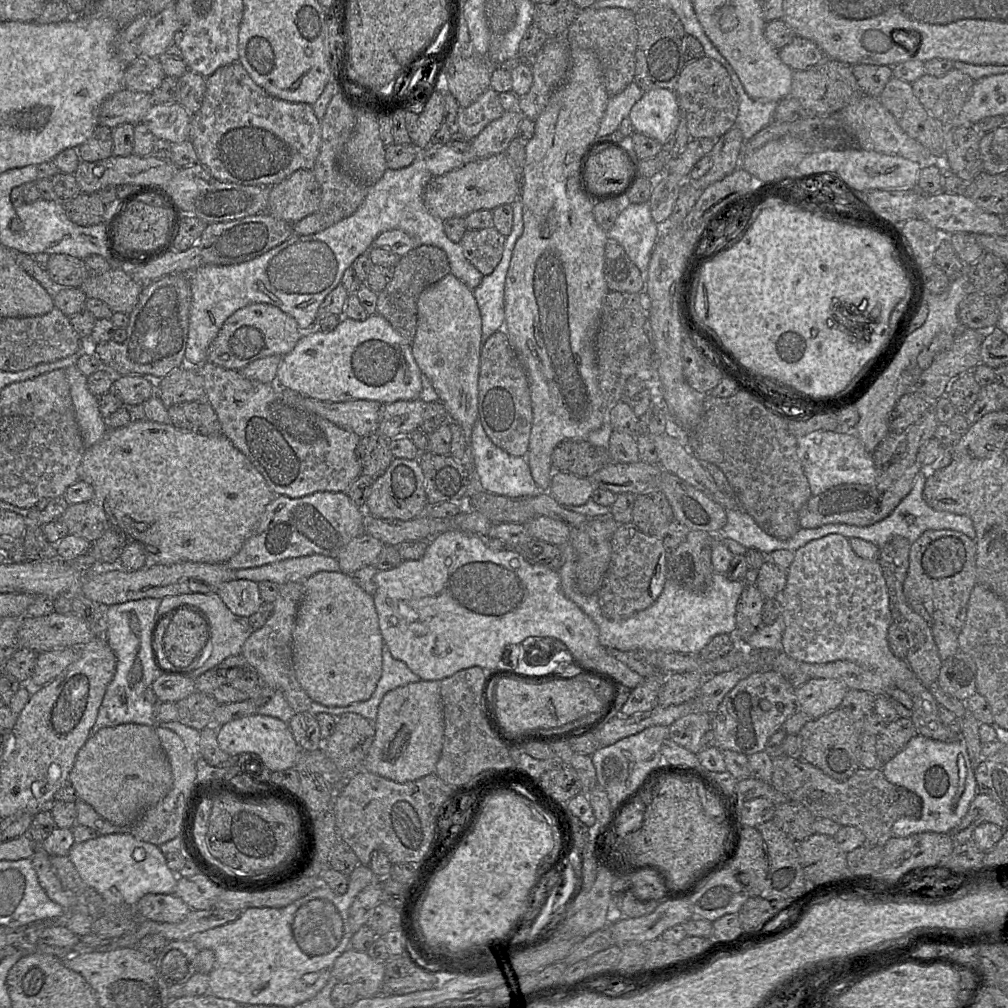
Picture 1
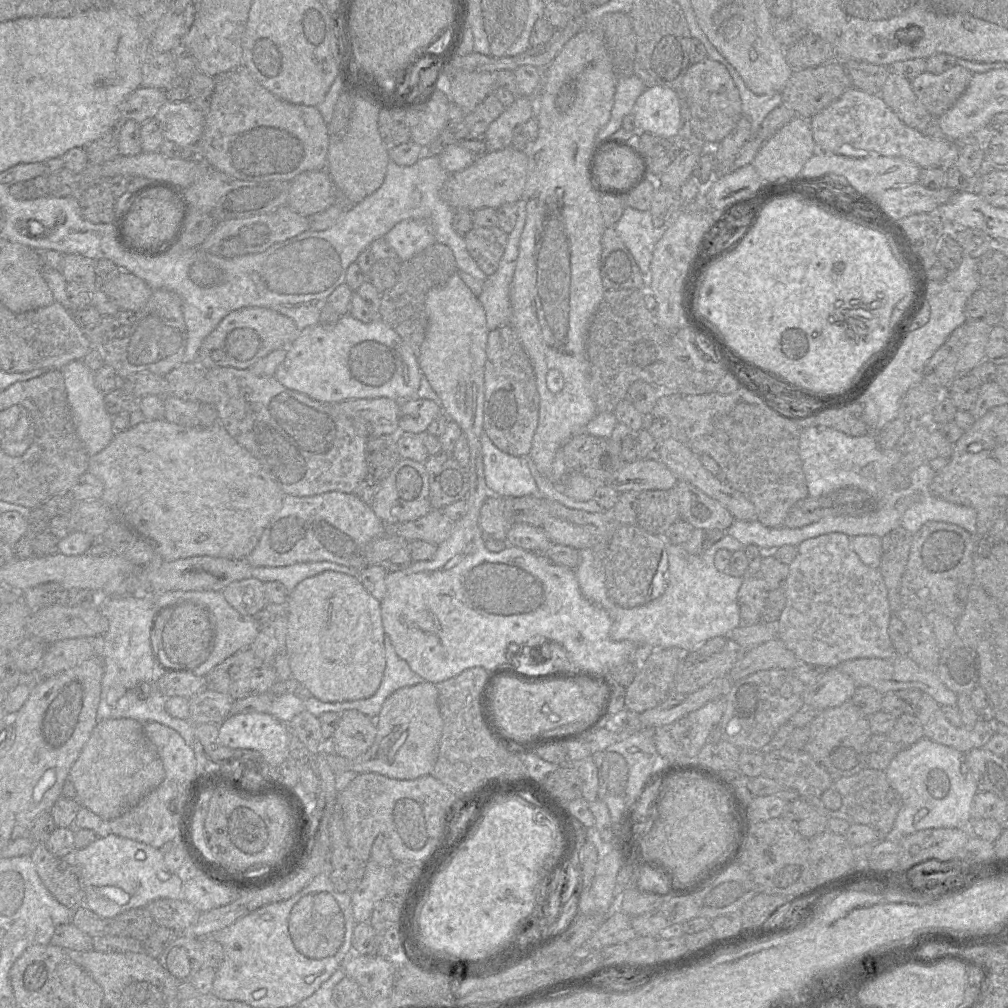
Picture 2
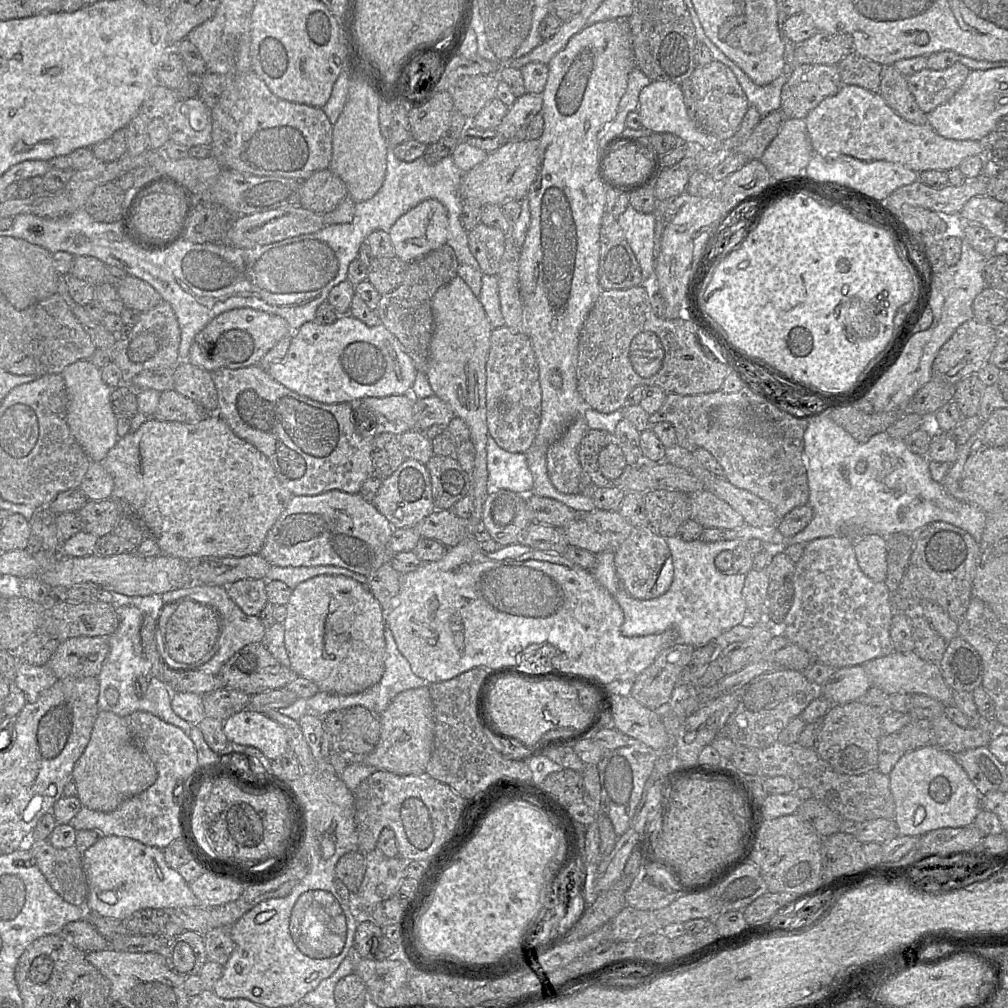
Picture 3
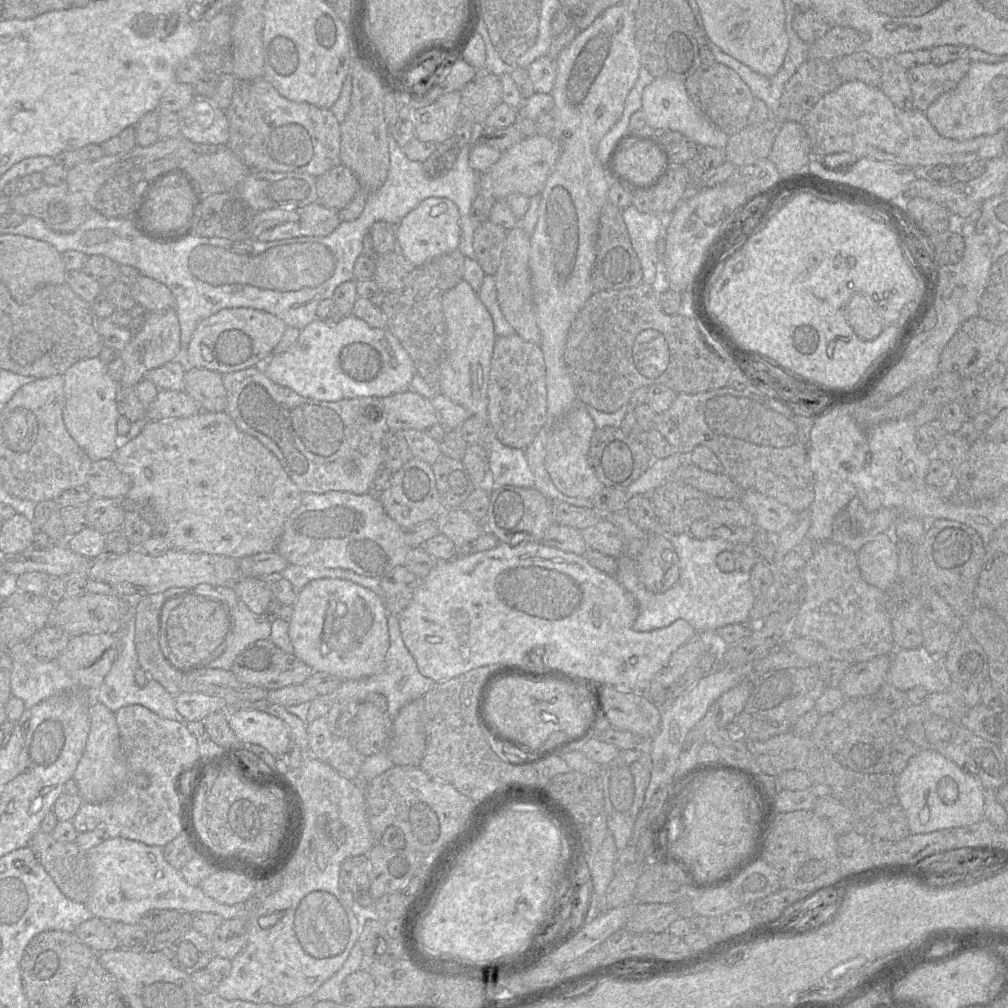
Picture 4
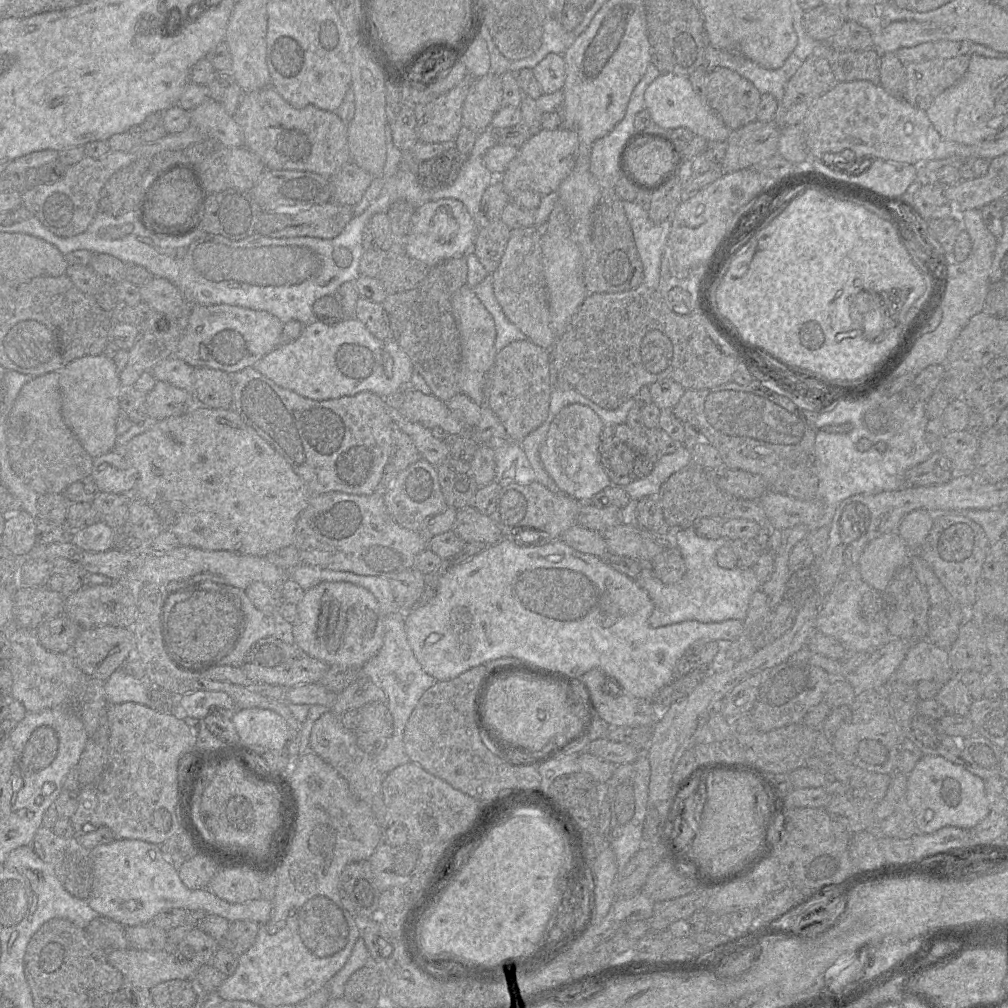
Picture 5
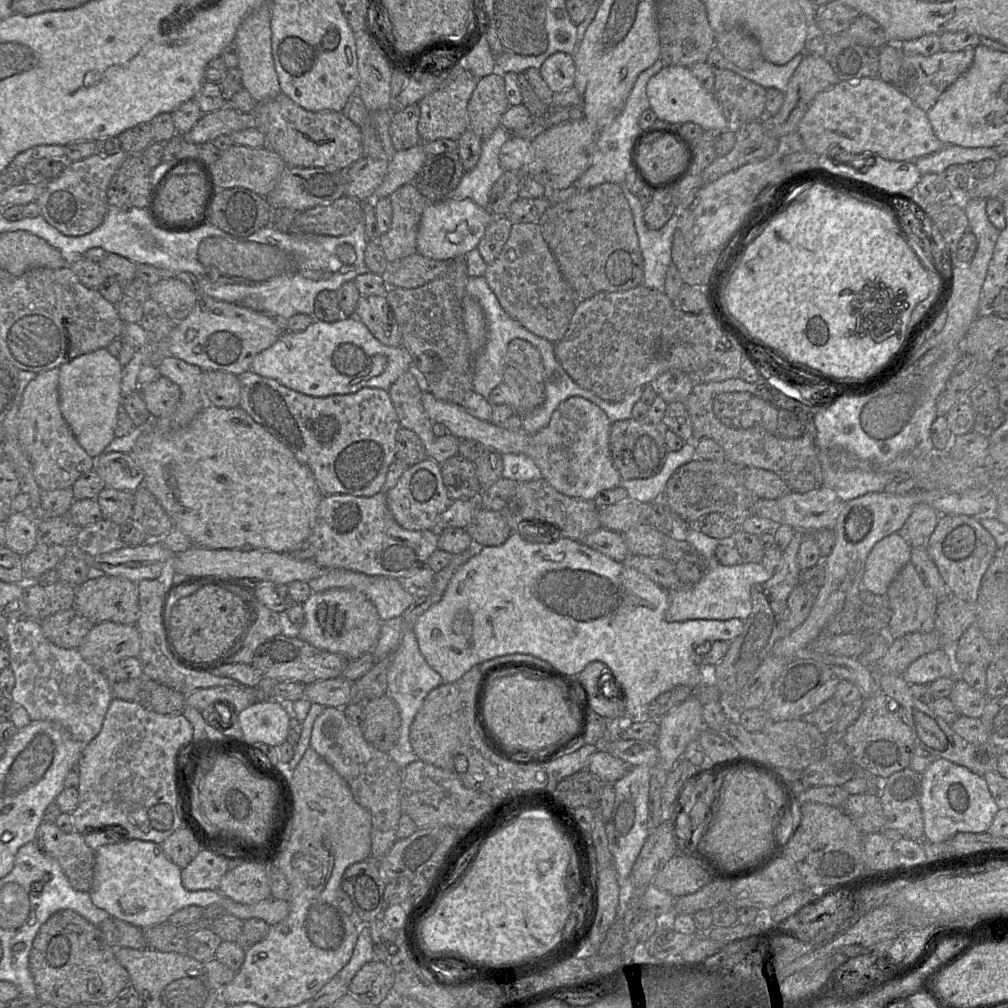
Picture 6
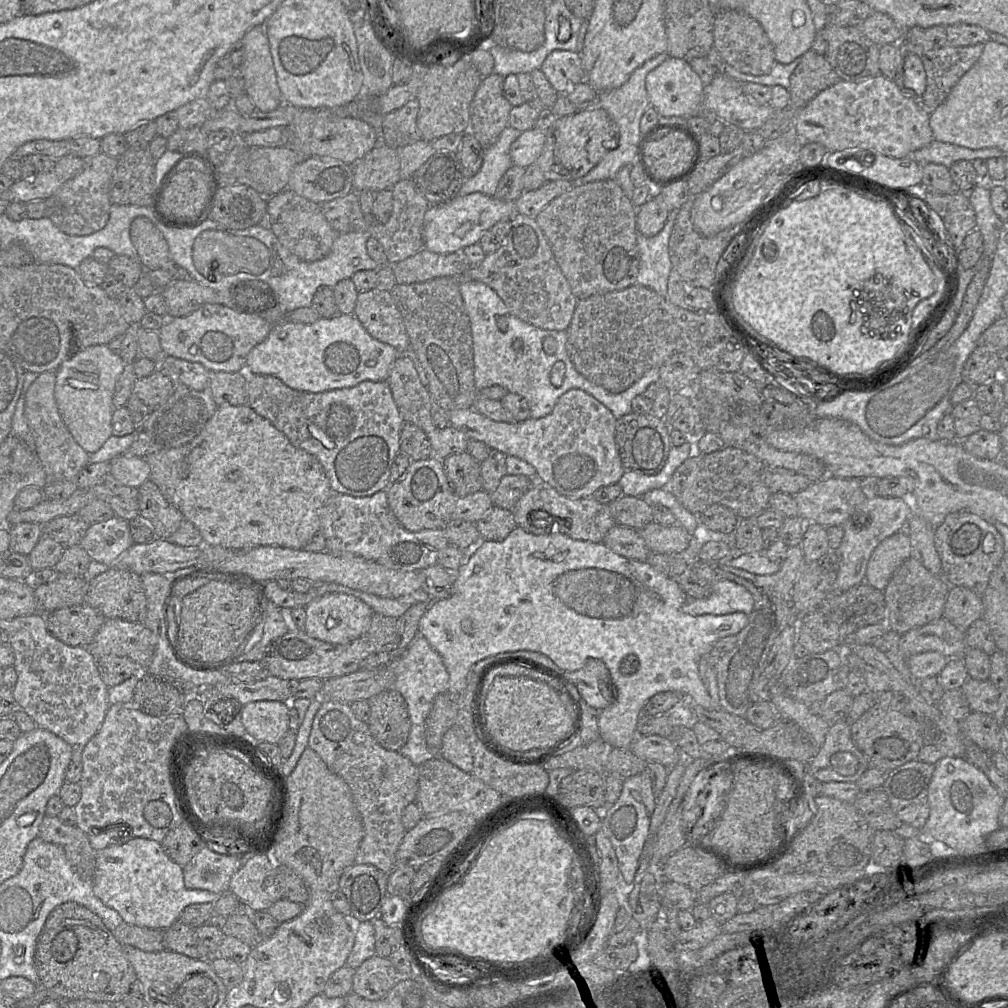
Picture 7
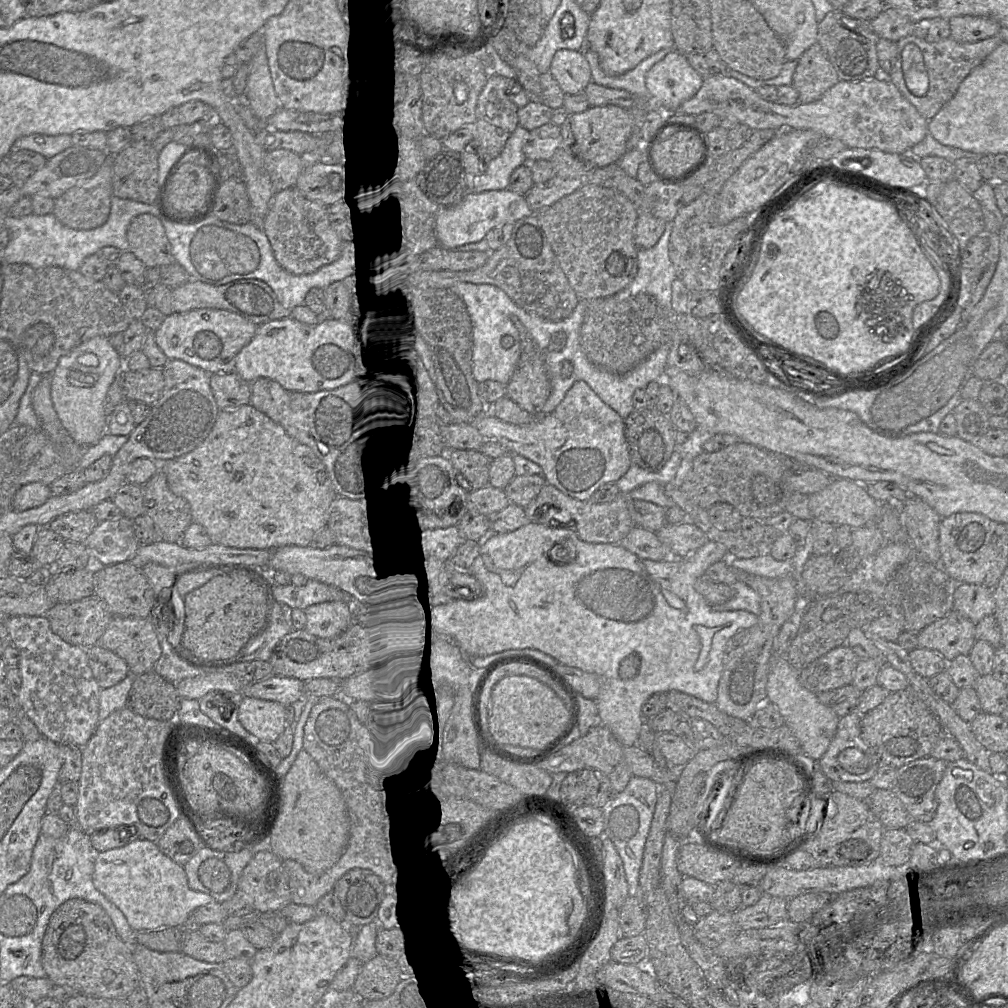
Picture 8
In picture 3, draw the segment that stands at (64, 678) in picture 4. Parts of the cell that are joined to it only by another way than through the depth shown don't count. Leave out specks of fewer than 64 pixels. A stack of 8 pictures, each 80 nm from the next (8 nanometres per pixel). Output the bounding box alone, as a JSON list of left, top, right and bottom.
[12,658,57,703]

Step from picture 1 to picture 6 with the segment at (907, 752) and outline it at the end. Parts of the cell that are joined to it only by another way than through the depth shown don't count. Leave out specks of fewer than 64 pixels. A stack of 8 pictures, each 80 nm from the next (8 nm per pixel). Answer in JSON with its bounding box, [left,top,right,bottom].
[920,758,999,843]

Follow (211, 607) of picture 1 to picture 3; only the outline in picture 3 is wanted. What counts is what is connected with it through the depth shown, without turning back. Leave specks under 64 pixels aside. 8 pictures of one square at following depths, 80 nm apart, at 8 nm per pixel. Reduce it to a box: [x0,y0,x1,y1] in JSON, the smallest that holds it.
[155,584,266,675]

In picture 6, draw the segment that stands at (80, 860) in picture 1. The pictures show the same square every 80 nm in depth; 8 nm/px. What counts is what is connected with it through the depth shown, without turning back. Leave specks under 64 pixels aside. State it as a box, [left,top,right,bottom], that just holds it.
[89,838,290,929]

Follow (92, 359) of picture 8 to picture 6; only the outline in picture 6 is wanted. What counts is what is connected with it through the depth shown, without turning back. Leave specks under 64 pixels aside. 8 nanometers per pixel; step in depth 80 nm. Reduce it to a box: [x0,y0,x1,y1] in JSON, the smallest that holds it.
[58,348,122,459]

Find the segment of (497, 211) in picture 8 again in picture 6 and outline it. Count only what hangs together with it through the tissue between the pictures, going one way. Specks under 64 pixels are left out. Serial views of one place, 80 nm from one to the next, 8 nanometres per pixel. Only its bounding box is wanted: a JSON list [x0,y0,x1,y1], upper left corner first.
[417,199,493,261]

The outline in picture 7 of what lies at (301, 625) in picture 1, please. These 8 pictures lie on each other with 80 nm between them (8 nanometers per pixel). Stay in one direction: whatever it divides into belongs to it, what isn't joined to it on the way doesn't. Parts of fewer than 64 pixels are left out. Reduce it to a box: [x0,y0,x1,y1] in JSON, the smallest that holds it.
[303,593,373,644]

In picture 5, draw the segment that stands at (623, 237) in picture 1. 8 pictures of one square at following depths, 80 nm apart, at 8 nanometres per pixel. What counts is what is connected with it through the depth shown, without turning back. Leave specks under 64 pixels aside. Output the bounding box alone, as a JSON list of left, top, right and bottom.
[623,201,672,288]

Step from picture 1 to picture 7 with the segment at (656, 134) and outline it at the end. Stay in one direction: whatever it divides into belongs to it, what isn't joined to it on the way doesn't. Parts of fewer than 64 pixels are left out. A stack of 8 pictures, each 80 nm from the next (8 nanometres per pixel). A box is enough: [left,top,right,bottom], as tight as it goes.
[646,57,704,118]

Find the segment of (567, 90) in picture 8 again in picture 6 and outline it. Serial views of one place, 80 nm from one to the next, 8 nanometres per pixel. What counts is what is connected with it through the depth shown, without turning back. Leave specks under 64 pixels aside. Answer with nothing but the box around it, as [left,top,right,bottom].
[539,53,576,93]

